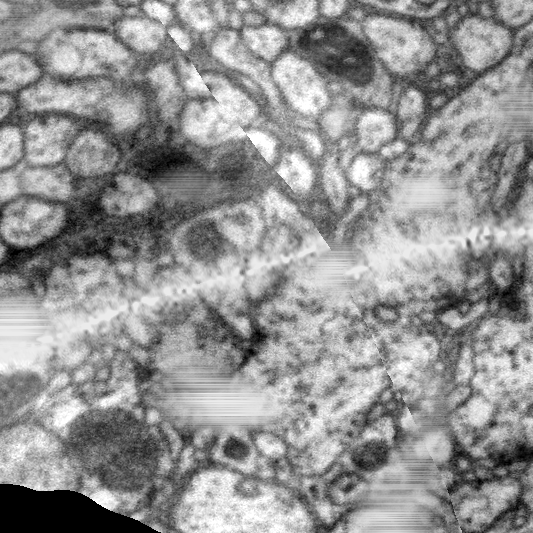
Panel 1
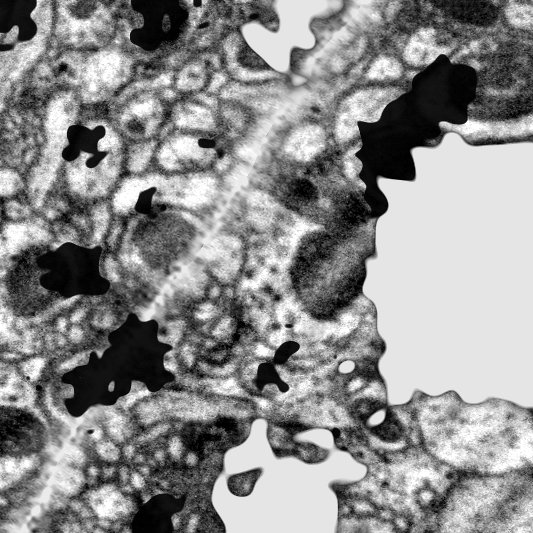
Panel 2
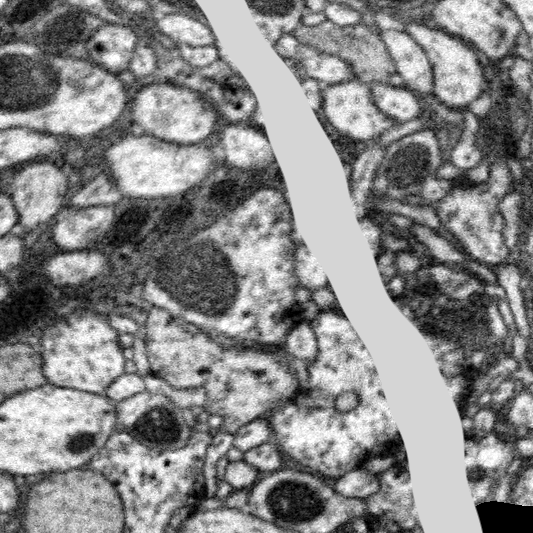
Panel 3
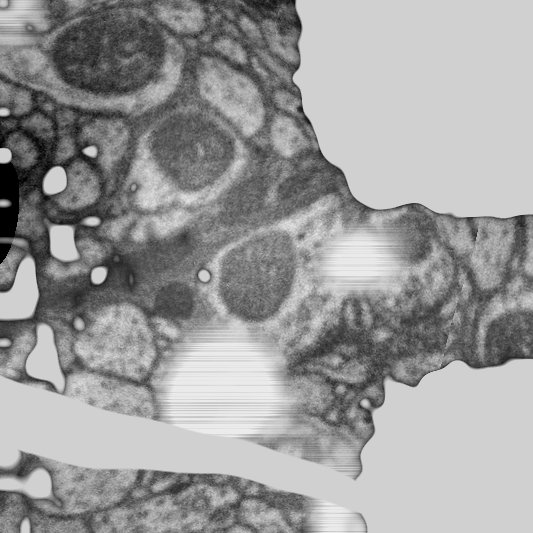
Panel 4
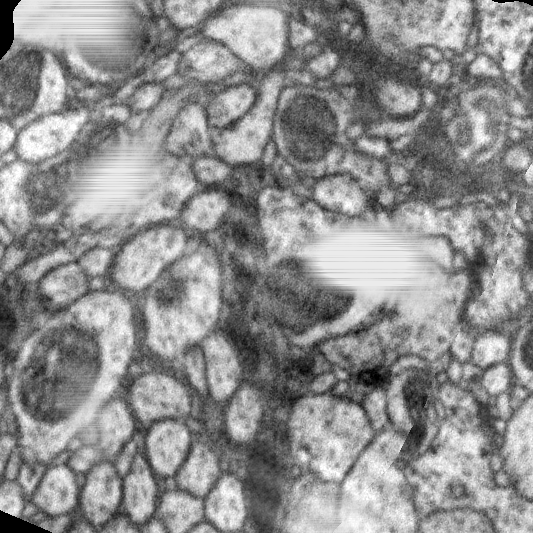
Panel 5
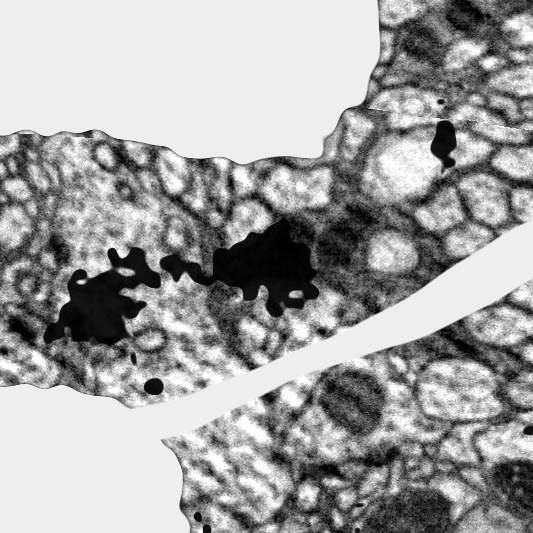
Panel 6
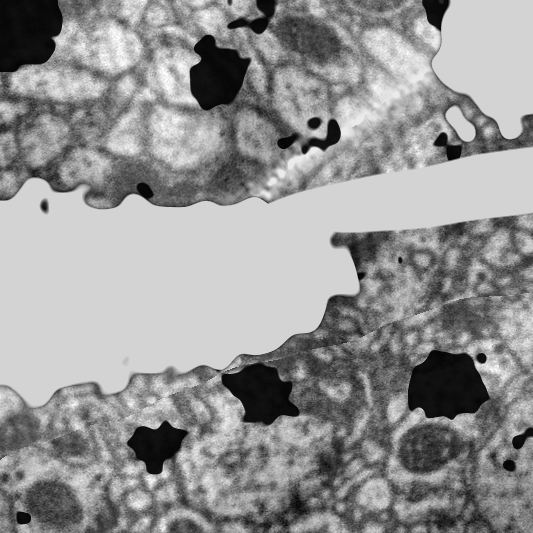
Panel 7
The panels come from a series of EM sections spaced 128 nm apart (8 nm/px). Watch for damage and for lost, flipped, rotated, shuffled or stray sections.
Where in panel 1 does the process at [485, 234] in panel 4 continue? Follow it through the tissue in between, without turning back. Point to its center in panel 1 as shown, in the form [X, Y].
[403, 48]

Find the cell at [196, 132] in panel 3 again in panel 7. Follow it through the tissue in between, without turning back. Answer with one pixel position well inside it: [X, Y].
[178, 77]

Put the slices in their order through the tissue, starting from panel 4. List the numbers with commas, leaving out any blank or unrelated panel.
4, 2, 5, 3, 7, 1, 6

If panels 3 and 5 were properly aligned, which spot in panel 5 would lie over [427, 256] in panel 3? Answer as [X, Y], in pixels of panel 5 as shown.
[393, 152]

